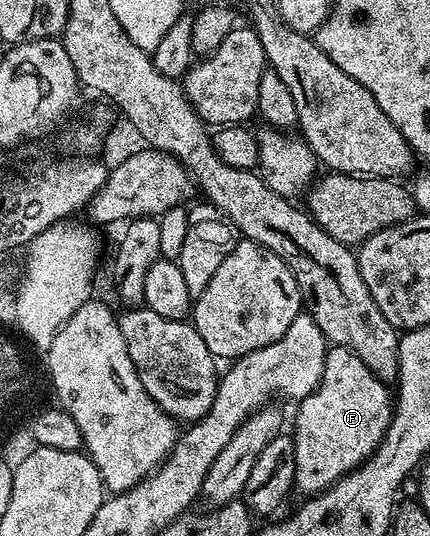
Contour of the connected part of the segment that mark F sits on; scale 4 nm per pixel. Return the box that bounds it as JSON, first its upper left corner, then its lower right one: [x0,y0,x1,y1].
[291,345,395,495]

